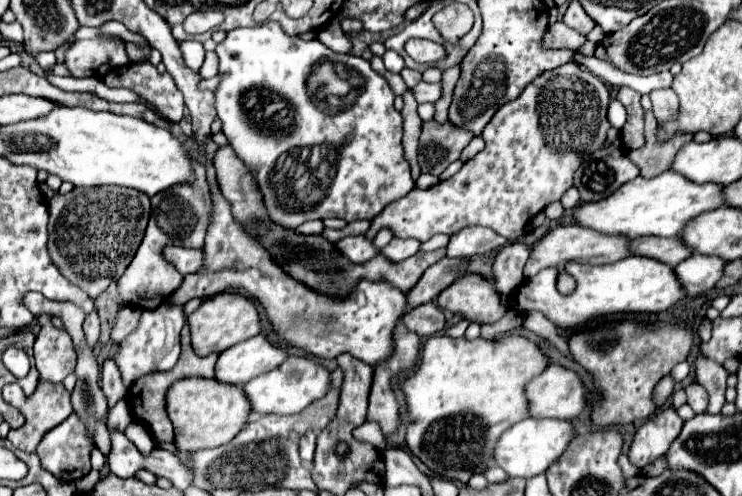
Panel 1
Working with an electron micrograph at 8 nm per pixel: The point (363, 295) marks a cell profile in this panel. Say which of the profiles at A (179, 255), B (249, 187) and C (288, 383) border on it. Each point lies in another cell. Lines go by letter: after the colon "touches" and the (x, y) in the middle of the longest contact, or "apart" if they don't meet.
A: touches (199, 268)
B: touches (278, 265)
C: touches (309, 356)

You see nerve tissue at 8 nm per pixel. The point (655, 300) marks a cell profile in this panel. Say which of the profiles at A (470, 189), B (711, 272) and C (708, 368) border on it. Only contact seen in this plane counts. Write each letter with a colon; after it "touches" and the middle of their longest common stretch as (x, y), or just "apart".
A: touches (517, 287)
B: touches (680, 281)
C: apart

